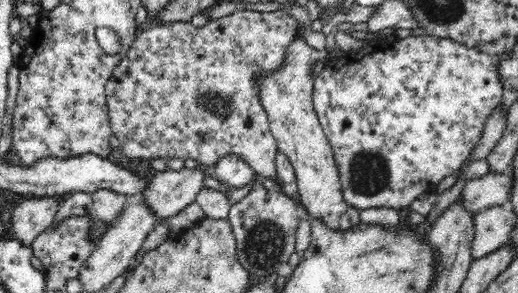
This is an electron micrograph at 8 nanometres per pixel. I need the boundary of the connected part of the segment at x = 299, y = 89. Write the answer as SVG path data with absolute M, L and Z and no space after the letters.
M302 36L290 42L284 50L284 62L278 70L254 76L258 85L258 98L266 111L272 134L280 152L286 154L296 171L297 193L303 215L321 218L334 230L348 230L363 220L362 210L350 206L343 199L340 175L320 119L313 105L315 89L315 64L324 59L326 51L314 49Z

